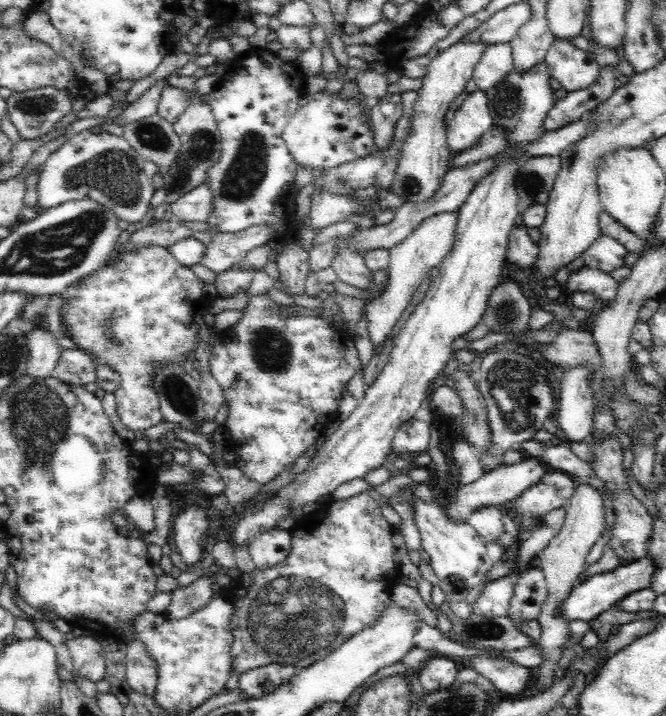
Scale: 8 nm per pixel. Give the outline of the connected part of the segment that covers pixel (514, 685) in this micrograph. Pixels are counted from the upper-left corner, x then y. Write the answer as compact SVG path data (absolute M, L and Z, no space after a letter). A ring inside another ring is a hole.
M490 658L472 660L474 669L484 678L488 679L488 683L492 684L495 690L504 694L520 694L524 692L530 682L532 682L532 672L529 668L519 666L508 660L490 660Z

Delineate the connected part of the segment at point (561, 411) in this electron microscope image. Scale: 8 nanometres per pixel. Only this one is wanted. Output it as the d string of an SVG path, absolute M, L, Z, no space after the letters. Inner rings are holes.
M574 367L559 375L560 400L553 417L558 422L558 437L568 445L582 442L593 430L594 397L588 376L586 367Z

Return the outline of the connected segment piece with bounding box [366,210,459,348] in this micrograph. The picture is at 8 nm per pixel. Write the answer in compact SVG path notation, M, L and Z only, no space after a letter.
M452 210L430 216L422 220L403 242L390 249L387 286L379 296L366 304L367 330L375 348L386 340L386 336L392 334L392 326L400 318L402 310L410 304L412 294L422 280L427 278L428 271L438 267L454 247L458 215L458 210Z

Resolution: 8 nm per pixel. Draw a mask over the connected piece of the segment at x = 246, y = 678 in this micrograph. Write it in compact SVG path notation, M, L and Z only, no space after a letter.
M268 664L262 668L248 670L238 677L238 685L243 700L262 698L270 692L274 692L278 686L288 682L297 670L292 666L283 664Z

